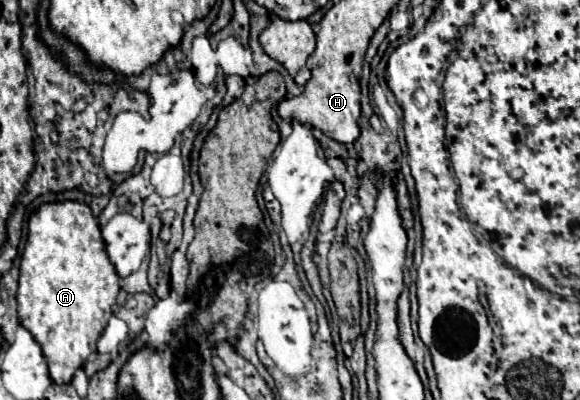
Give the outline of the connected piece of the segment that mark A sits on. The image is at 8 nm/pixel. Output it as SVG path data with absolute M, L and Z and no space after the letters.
M77 200L41 204L29 218L29 238L21 256L19 272L21 272L17 288L19 320L41 344L43 354L47 358L51 380L55 384L65 384L73 378L73 372L79 366L83 366L87 356L95 350L95 342L103 332L103 328L107 326L107 320L113 314L111 306L117 302L117 294L121 290L119 276L105 252L99 222L93 216L91 208Z

